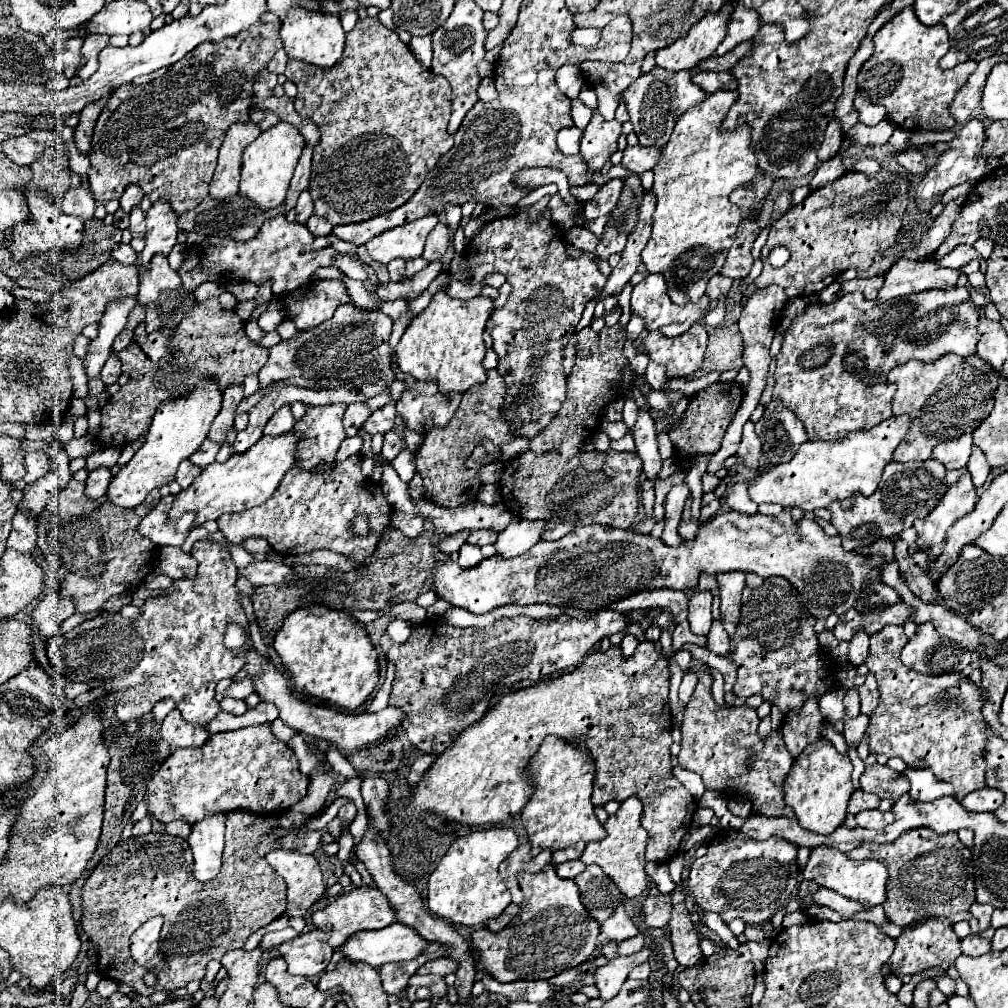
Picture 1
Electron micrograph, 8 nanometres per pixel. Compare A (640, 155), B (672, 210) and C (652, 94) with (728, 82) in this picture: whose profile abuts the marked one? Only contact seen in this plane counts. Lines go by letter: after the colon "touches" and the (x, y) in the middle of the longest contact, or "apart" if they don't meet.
A: apart
B: touches (722, 89)
C: touches (697, 84)

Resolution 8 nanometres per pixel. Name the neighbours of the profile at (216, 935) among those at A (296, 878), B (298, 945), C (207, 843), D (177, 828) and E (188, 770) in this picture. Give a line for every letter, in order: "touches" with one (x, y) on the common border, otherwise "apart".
A: touches (278, 874)
B: apart
C: touches (221, 856)
D: touches (175, 835)
E: touches (252, 811)

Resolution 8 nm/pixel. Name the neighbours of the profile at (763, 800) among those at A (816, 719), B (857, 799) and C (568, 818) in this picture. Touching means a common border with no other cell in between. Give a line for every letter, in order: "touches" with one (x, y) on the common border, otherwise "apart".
A: touches (785, 746)
B: apart
C: apart

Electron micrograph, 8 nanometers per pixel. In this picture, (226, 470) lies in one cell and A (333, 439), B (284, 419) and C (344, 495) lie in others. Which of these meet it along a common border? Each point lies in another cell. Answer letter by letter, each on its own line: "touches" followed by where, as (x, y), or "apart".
A: touches (294, 448)
B: touches (277, 435)
C: touches (238, 511)

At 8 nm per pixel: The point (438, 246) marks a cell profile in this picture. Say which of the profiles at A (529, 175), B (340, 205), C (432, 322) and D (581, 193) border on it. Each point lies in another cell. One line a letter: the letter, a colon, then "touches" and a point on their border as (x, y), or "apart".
A: apart
B: apart
C: apart
D: apart

